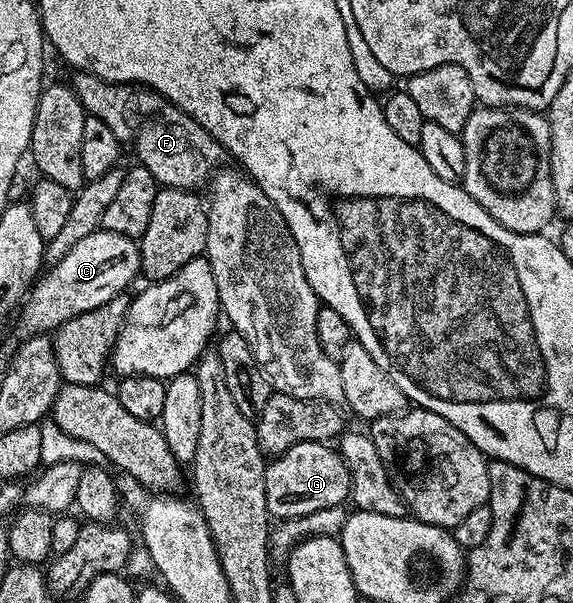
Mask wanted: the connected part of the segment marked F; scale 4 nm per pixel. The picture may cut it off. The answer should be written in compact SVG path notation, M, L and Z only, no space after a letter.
M80 72L72 75L71 85L77 94L77 99L83 104L86 115L91 118L103 120L111 132L115 132L118 142L133 149L133 154L138 163L155 176L158 184L165 188L174 190L196 191L197 186L201 186L210 181L222 169L221 161L226 161L227 155L222 146L215 141L210 134L202 128L195 119L187 116L175 104L171 104L169 99L161 94L155 93L144 86L131 86L123 82L108 82L94 74L83 74Z

